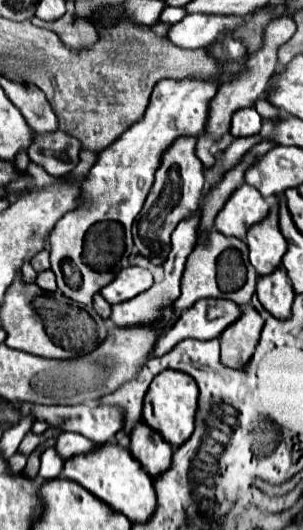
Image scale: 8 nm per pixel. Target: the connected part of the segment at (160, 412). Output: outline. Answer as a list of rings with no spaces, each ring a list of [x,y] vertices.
[[[164,370],[152,380],[152,384],[144,396],[144,408],[142,408],[144,422],[150,428],[154,428],[156,432],[160,432],[166,442],[170,442],[172,446],[180,446],[182,442],[186,442],[190,438],[190,434],[194,430],[196,400],[198,400],[198,386],[186,372]]]

